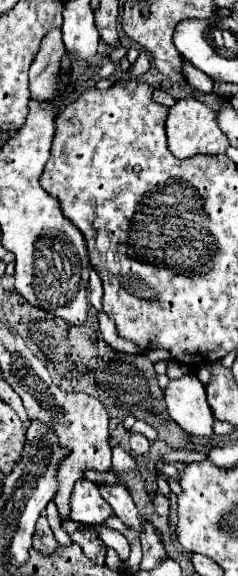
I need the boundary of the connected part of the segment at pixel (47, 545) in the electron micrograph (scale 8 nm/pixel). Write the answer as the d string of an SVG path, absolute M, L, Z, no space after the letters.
M41 516L39 522L37 522L37 530L35 530L35 536L33 536L33 548L41 554L51 554L53 550L59 548L59 542L55 540L53 530L51 530L45 516Z

